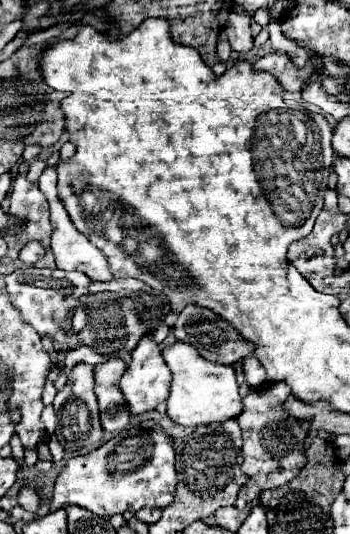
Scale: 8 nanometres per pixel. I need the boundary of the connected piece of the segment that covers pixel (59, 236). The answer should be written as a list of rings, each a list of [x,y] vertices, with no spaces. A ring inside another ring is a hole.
[[[57,165],[48,166],[43,175],[39,177],[39,189],[45,193],[47,201],[49,201],[49,211],[51,211],[51,225],[53,225],[53,233],[51,233],[51,251],[55,255],[55,263],[59,269],[63,271],[81,271],[85,273],[89,279],[93,281],[109,281],[111,273],[107,269],[107,259],[105,255],[91,243],[87,241],[87,237],[83,237],[83,233],[79,233],[73,225],[73,221],[69,219],[69,213],[65,211],[59,195],[57,195]]]

